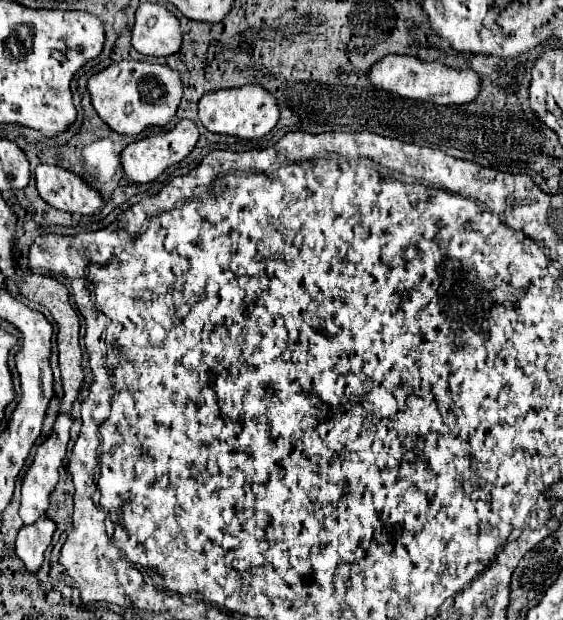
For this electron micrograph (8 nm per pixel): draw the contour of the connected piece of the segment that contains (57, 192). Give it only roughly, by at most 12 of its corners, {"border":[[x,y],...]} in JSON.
{"border":[[37,165],[35,185],[59,211],[95,215],[103,201],[81,177]]}

